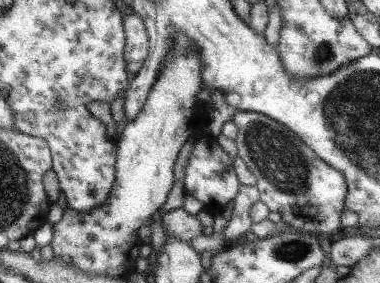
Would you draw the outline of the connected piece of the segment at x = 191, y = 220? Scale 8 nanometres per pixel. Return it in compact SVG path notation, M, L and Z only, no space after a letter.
M183 208L173 209L161 216L167 239L176 237L180 241L189 242L203 237L204 227L199 218L188 214Z

